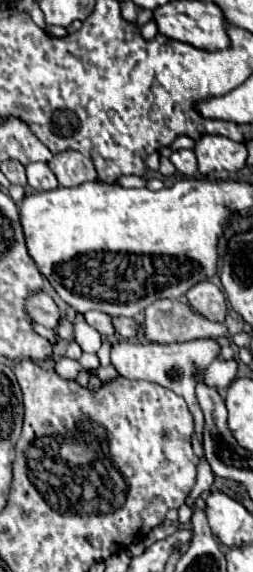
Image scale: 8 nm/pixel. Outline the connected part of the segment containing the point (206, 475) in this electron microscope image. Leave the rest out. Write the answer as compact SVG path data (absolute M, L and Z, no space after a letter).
M202 456L200 458L200 464L198 464L198 478L196 478L196 486L192 488L192 492L188 494L186 498L186 506L194 506L194 502L198 500L198 496L204 492L204 490L210 490L214 482L214 474L212 474L212 468L208 466L208 460Z

